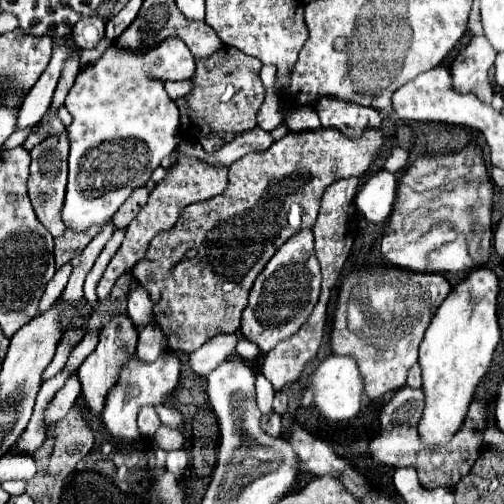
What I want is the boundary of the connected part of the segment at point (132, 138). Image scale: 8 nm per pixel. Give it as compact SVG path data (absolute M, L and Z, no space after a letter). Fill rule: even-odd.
M168 39L158 47L150 49L148 53L132 53L120 49L118 45L112 45L96 65L78 73L64 103L74 117L72 125L66 129L70 137L70 173L62 207L62 221L66 229L74 233L84 233L92 227L102 227L104 223L108 223L112 215L120 209L120 205L128 199L128 195L134 191L134 187L146 185L160 161L174 151L174 147L180 143L180 115L176 103L168 97L162 83L190 79L192 75L194 55L178 39Z

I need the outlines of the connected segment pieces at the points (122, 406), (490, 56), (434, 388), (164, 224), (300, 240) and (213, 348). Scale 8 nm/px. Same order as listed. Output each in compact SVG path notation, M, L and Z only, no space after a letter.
M164 351L154 363L140 363L136 355L130 357L126 367L120 373L116 387L110 391L106 399L106 407L102 411L102 423L106 431L120 443L134 445L140 439L140 431L136 427L136 415L142 405L158 405L164 403L166 395L176 387L180 377L180 359L174 351Z
M472 37L472 41L450 67L452 89L456 93L474 93L480 101L486 101L486 105L490 105L494 91L488 71L494 65L494 57L496 51L490 47L486 37Z
M476 269L452 289L426 329L418 355L418 363L422 367L422 389L426 395L418 433L420 441L428 447L448 443L454 433L458 433L468 415L476 387L492 365L494 349L500 341L496 297L498 279L494 271Z
M176 157L176 163L168 169L168 175L156 183L154 191L150 193L150 199L148 203L140 209L138 217L128 225L128 231L126 231L126 237L124 237L124 243L122 247L118 249L118 253L112 257L112 261L108 263L98 287L96 287L96 293L98 293L98 301L104 301L108 295L110 295L110 289L114 285L114 281L124 273L124 271L130 271L140 259L142 259L142 253L146 253L146 245L150 245L150 241L166 231L166 229L172 229L182 213L182 207L188 207L190 203L194 201L202 201L202 199L212 198L222 191L226 191L226 171L228 167L214 167L206 161L198 161L196 157Z
M300 229L276 251L276 255L266 263L264 271L256 277L250 289L248 305L242 311L242 335L248 341L256 343L262 353L268 353L280 341L292 337L306 323L306 319L318 303L320 283L322 277L318 259L314 255L313 232L310 229Z
M226 333L226 335L212 337L210 341L206 341L204 347L190 353L190 359L188 359L190 369L196 375L202 375L202 377L210 375L210 371L214 371L222 361L226 361L234 353L236 341L238 341L236 333Z

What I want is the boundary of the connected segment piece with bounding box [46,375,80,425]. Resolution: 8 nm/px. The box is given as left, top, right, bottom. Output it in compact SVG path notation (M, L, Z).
M72 375L66 381L66 385L54 395L50 405L46 407L46 425L58 423L70 411L70 407L76 403L78 395L80 395L80 381L76 375Z

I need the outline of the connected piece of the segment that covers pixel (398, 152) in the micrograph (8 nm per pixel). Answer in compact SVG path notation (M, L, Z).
M396 147L396 149L392 149L390 157L386 159L384 169L390 169L392 173L396 173L396 171L402 171L406 167L406 163L408 163L408 151Z

